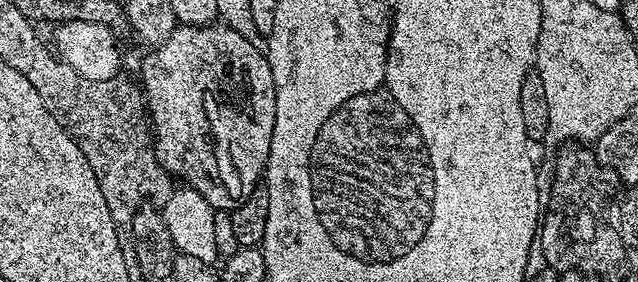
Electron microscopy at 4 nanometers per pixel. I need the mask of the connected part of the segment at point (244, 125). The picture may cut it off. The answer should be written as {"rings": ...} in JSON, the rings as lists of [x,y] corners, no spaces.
{"rings":[[[178,25],[174,33],[161,47],[155,48],[148,53],[144,59],[144,64],[140,67],[139,82],[142,84],[144,101],[148,104],[148,118],[156,144],[156,156],[161,167],[164,167],[168,174],[175,177],[181,184],[192,187],[210,205],[220,213],[231,213],[250,197],[250,193],[256,187],[261,186],[268,170],[268,158],[270,157],[270,141],[274,137],[274,117],[276,116],[276,86],[272,70],[268,64],[267,54],[254,49],[254,45],[242,37],[241,33],[235,32],[233,28],[225,25],[209,25],[207,27],[186,27]]]}

